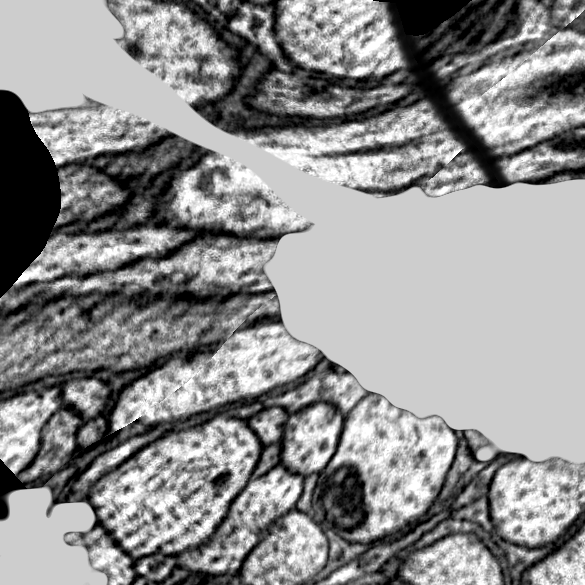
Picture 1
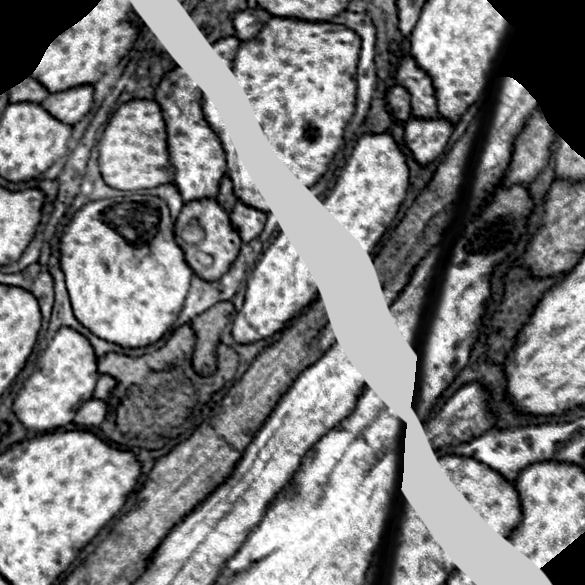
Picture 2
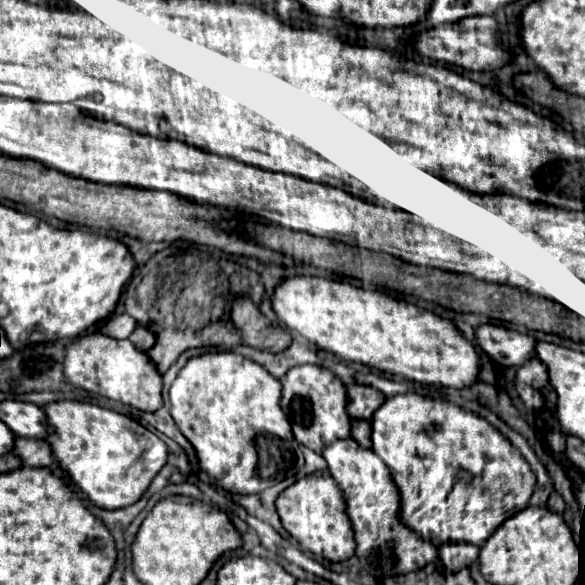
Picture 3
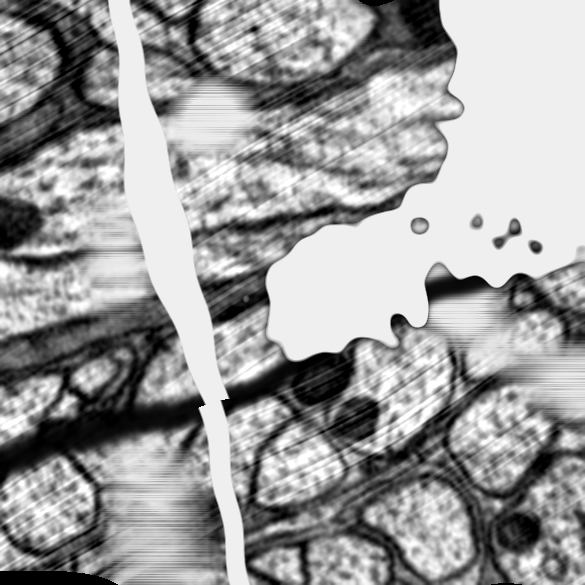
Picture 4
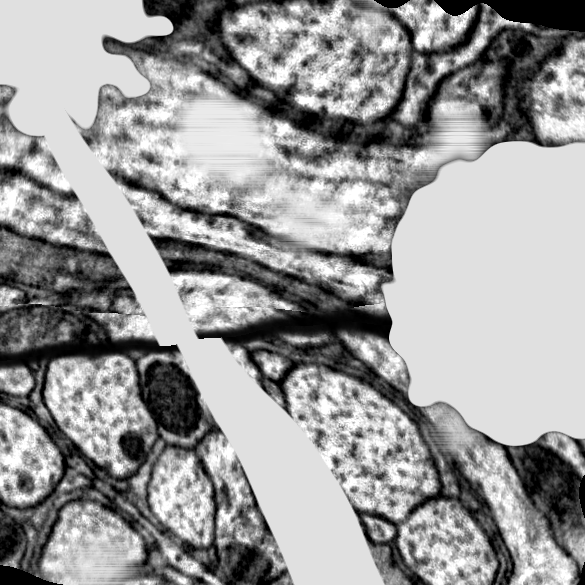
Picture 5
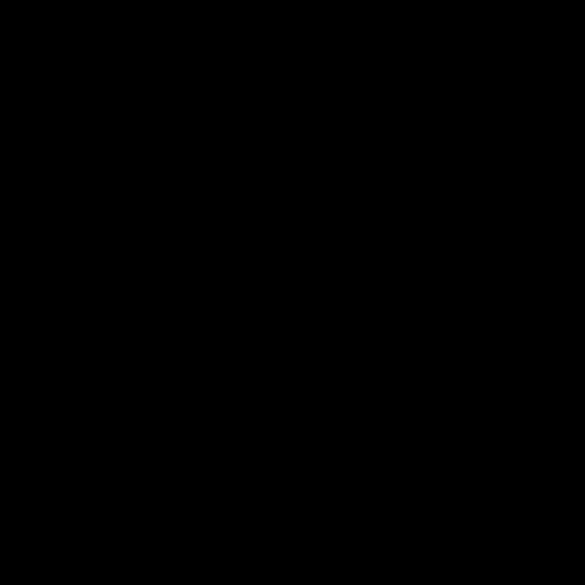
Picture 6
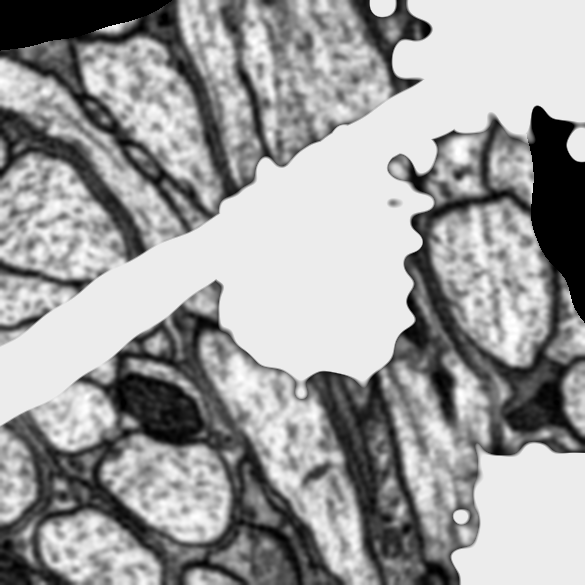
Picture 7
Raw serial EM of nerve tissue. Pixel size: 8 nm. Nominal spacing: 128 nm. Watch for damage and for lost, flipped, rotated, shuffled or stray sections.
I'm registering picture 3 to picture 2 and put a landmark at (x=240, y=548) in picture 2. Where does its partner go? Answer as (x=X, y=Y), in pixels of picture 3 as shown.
(x=158, y=133)

